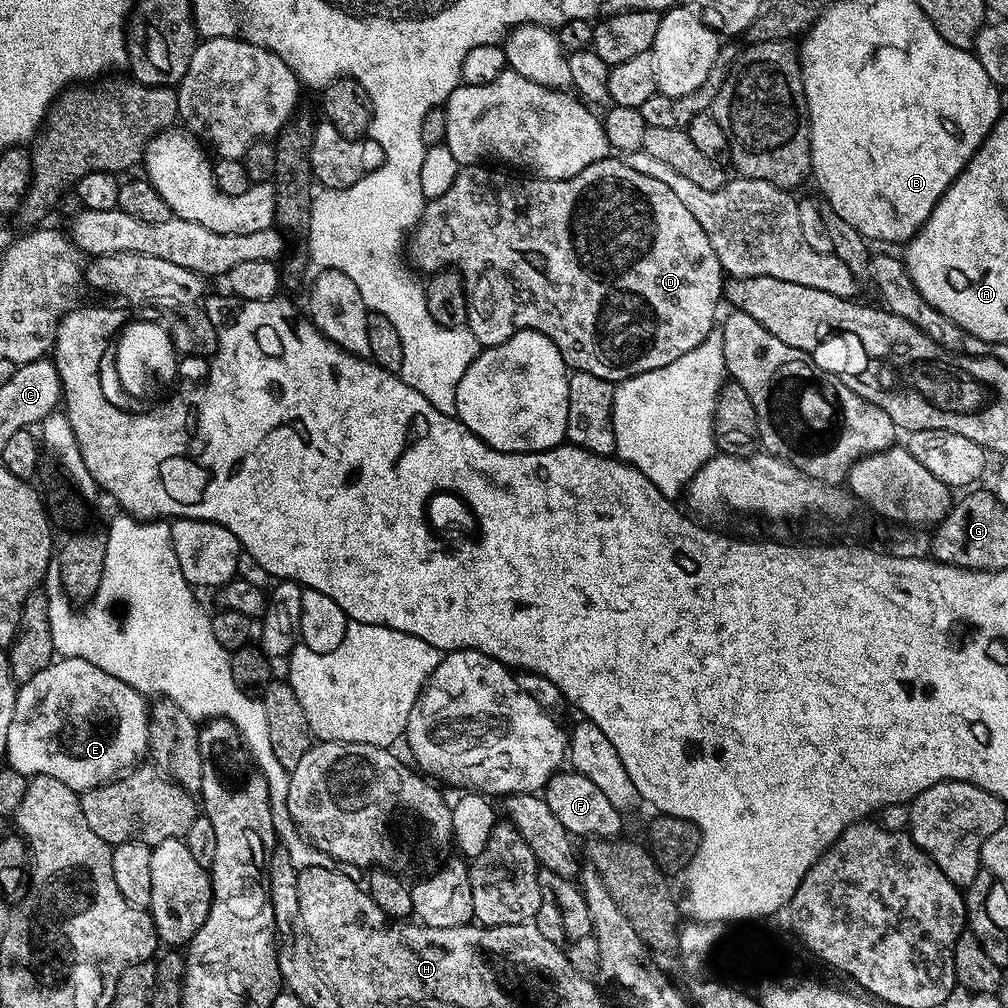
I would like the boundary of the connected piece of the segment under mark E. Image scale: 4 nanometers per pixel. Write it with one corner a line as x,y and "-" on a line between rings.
69,656
61,659
61,661
61,664
59,662
49,664
46,670
34,674
34,678
30,678
24,684
17,687
14,718
10,722
10,734
6,738
6,750
8,751
6,757
7,767
18,770
29,778
33,776
60,777
60,780
66,782
69,786
76,786
76,784
84,784
80,786
99,786
106,784
110,780
117,779
121,774
127,773
139,761
136,759
150,747
148,738
150,708
147,703
144,705
144,700
146,700
145,693
134,690
134,686
122,682
122,678
114,678
114,674
106,674
106,670
85,662
80,656

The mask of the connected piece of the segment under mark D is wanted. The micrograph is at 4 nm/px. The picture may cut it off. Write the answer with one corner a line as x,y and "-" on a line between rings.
620,158
599,160
586,166
586,170
577,176
565,180
523,180
520,176
507,176
504,172
484,167
492,166
479,163
461,167
460,173
454,178
454,186
450,186
446,194
425,203
420,223
413,227
406,244
407,259
417,273
435,274
441,270
459,272
468,295
466,327
481,346
493,348
506,342
515,332
529,328
546,334
546,338
558,346
572,372
585,372
603,380
619,382
650,370
658,370
662,366
670,366
670,362
682,358
682,354
690,354
690,350
694,350
694,346
701,344
717,327
716,307
720,302
722,304
726,273
718,262
718,254
714,254
714,246
710,246
710,238
706,238
706,230
698,226
698,218
686,210
686,205
670,186
666,186
666,182
658,182
658,178
630,170
630,166
626,166

